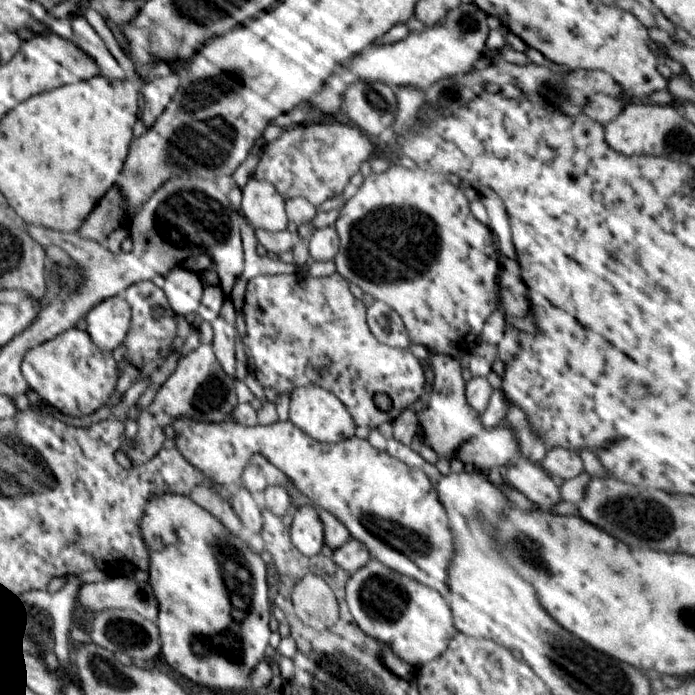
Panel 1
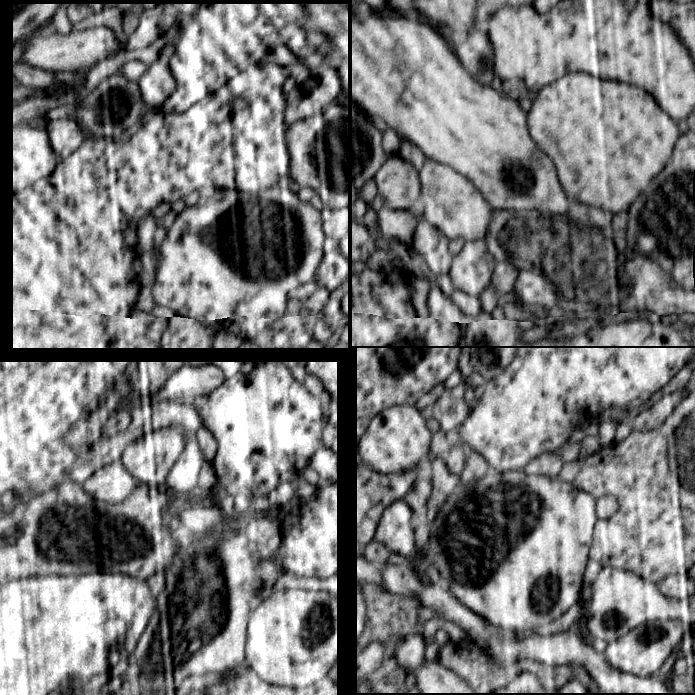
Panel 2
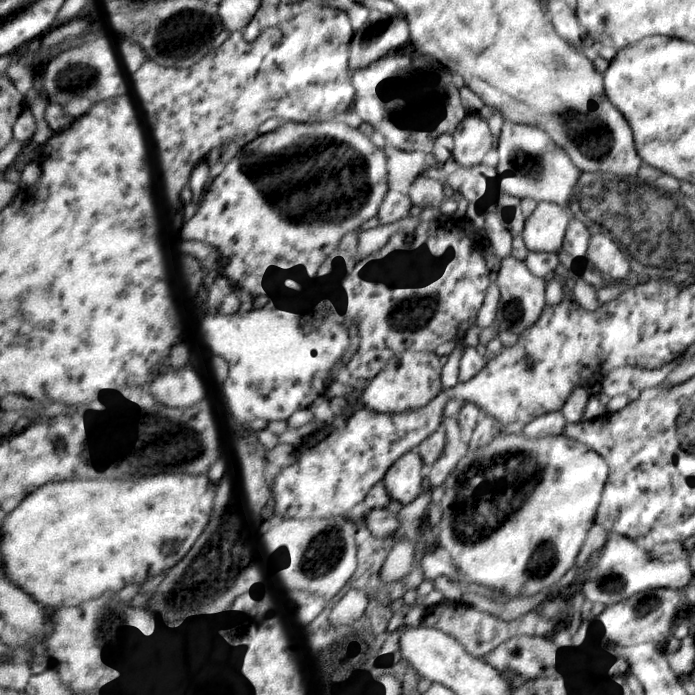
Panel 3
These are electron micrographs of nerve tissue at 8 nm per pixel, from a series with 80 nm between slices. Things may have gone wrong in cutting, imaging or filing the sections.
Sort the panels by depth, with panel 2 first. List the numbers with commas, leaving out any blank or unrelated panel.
2, 3, 1

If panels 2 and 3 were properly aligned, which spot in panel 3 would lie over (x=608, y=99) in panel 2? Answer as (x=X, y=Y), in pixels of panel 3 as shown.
(x=691, y=66)

